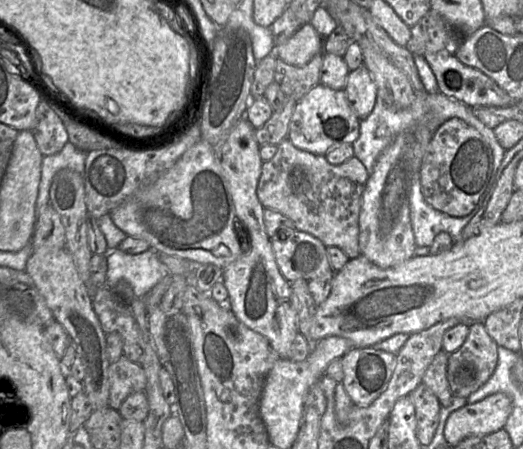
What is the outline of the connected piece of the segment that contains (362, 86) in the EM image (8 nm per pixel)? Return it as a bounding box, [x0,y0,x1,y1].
[344,65,378,120]

